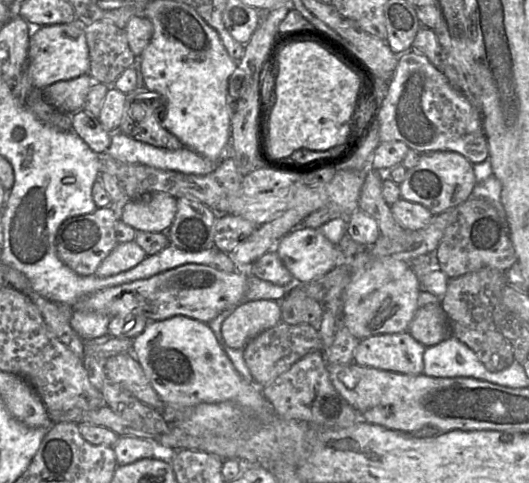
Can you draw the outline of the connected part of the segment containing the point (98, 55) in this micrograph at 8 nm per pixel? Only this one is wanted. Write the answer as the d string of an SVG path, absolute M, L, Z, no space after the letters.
M104 21L93 22L85 26L84 31L90 61L87 74L110 86L136 59L126 33L124 29Z

